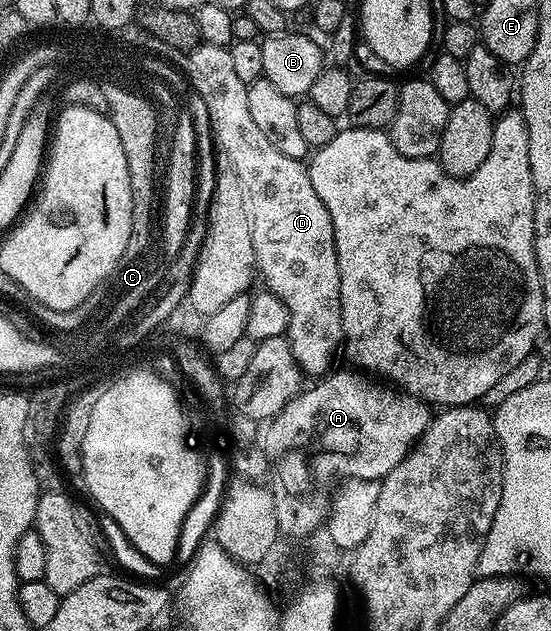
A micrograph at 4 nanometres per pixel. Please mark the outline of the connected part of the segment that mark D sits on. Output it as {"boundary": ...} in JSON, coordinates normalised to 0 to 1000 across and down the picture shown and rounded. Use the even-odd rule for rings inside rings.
{"boundary":[[[365,67],[339,84],[338,94],[339,128],[372,162],[390,227],[417,257],[417,263],[425,263],[432,288],[439,288],[439,301],[446,301],[465,422],[475,444],[479,437],[486,448],[481,450],[485,461],[495,463],[523,487],[528,510],[519,531],[523,544],[530,547],[530,559],[554,591],[563,590],[574,596],[570,599],[586,597],[604,582],[603,569],[608,567],[610,556],[619,556],[624,537],[617,502],[613,403],[606,390],[606,358],[599,352],[599,339],[592,326],[584,326],[584,314],[577,314],[563,288],[554,255],[519,250],[519,244],[512,244],[512,238],[505,238],[505,231],[497,231],[497,225],[490,225],[490,219],[483,219],[483,212],[468,206],[461,185],[454,181],[454,162],[446,157],[450,135],[439,130],[439,124],[432,124],[414,78]]]}

